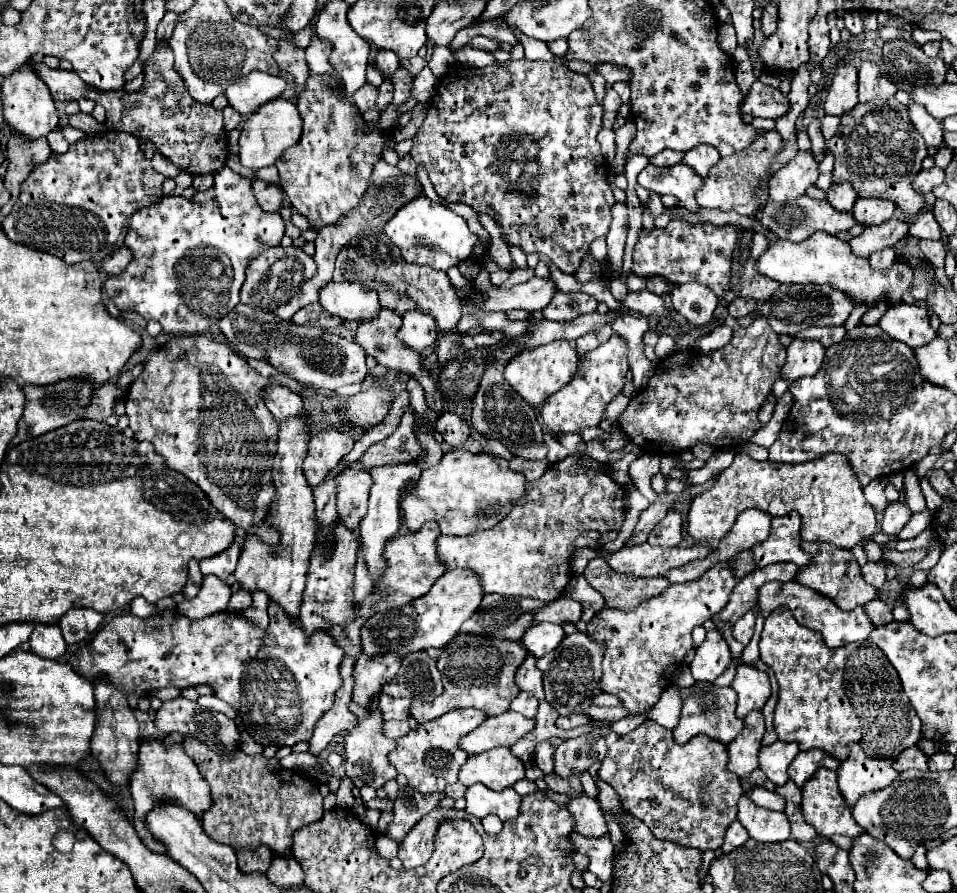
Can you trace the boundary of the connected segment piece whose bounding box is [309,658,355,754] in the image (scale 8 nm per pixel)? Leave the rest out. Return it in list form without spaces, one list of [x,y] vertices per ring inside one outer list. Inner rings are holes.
[[[345,658],[341,662],[343,684],[335,692],[333,708],[327,710],[327,714],[315,726],[313,738],[309,740],[311,754],[323,752],[335,734],[343,734],[343,730],[347,730],[355,724],[355,716],[347,710],[347,704],[351,702],[351,696],[353,696],[353,668],[355,668],[355,662],[351,658]]]

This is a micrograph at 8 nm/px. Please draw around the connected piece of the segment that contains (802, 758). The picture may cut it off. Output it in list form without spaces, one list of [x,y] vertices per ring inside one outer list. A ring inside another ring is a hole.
[[[823,750],[799,752],[797,758],[789,766],[789,778],[801,788],[821,766],[825,766],[829,770],[837,770],[841,766],[841,760]]]

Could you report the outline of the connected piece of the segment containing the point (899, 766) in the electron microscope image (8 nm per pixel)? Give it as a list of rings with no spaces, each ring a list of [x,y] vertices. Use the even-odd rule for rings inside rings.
[[[917,746],[907,748],[897,756],[895,760],[895,770],[903,772],[903,770],[917,769],[927,772],[927,754],[921,752]]]

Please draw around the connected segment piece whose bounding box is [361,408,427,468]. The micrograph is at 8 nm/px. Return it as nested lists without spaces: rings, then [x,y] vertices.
[[[407,408],[407,412],[401,418],[399,428],[389,438],[373,444],[361,456],[361,462],[367,468],[387,466],[387,464],[411,464],[423,458],[425,454],[427,454],[425,448],[419,444],[413,432],[413,410]]]

